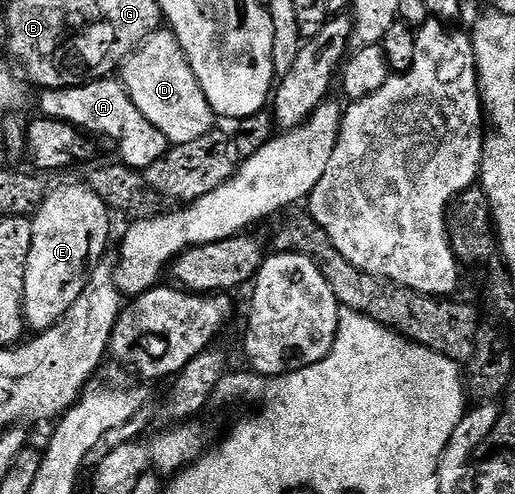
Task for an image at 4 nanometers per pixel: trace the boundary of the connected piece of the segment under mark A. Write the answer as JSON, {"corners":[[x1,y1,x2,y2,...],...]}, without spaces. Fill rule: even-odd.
{"corners":[[91,78,89,80,88,84,79,84,76,88,51,88,48,92,41,93,39,108,43,112,40,113,48,120,69,122,92,137,108,136,119,147,118,159,128,168,146,170,149,166,153,166,153,162,164,156,169,147,165,134,161,134,161,130,157,130,157,126,153,126,153,122,149,122,145,114,141,114,127,88,118,79]]}

